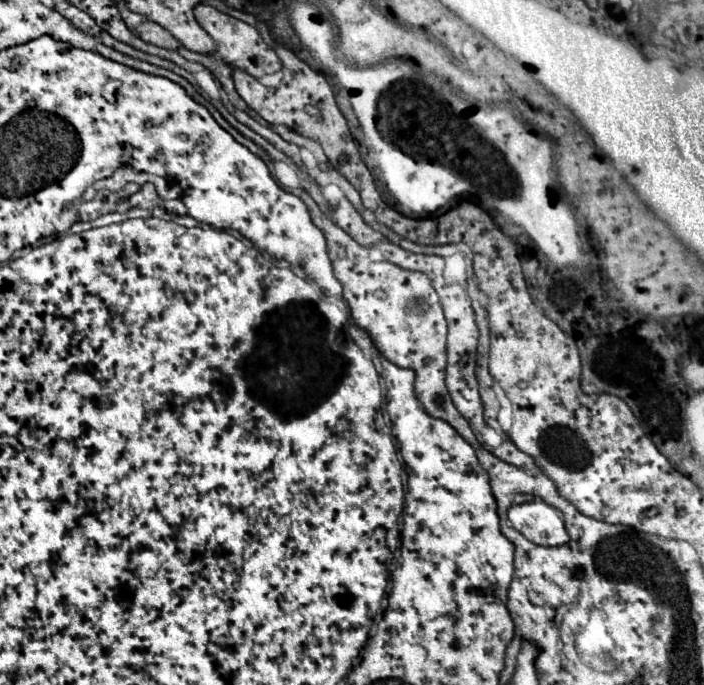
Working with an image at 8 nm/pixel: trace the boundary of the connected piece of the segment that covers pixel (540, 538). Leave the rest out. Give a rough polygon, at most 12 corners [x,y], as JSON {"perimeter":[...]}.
{"perimeter":[[541,499],[509,509],[511,525],[535,545],[569,541],[559,513]]}

